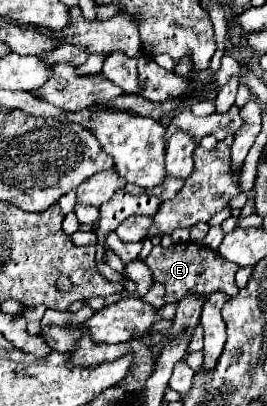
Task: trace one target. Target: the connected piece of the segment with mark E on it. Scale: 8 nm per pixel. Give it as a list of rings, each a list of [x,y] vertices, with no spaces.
[[[192,241],[174,243],[170,249],[158,245],[144,259],[144,263],[152,271],[152,279],[160,281],[166,287],[166,295],[164,295],[166,303],[180,301],[182,295],[188,295],[192,291],[194,293],[204,293],[204,295],[210,295],[214,291],[224,291],[230,297],[234,297],[238,293],[238,287],[234,283],[234,275],[238,271],[238,265],[224,261],[216,251],[212,251],[206,245],[200,247],[198,243],[192,243]]]

